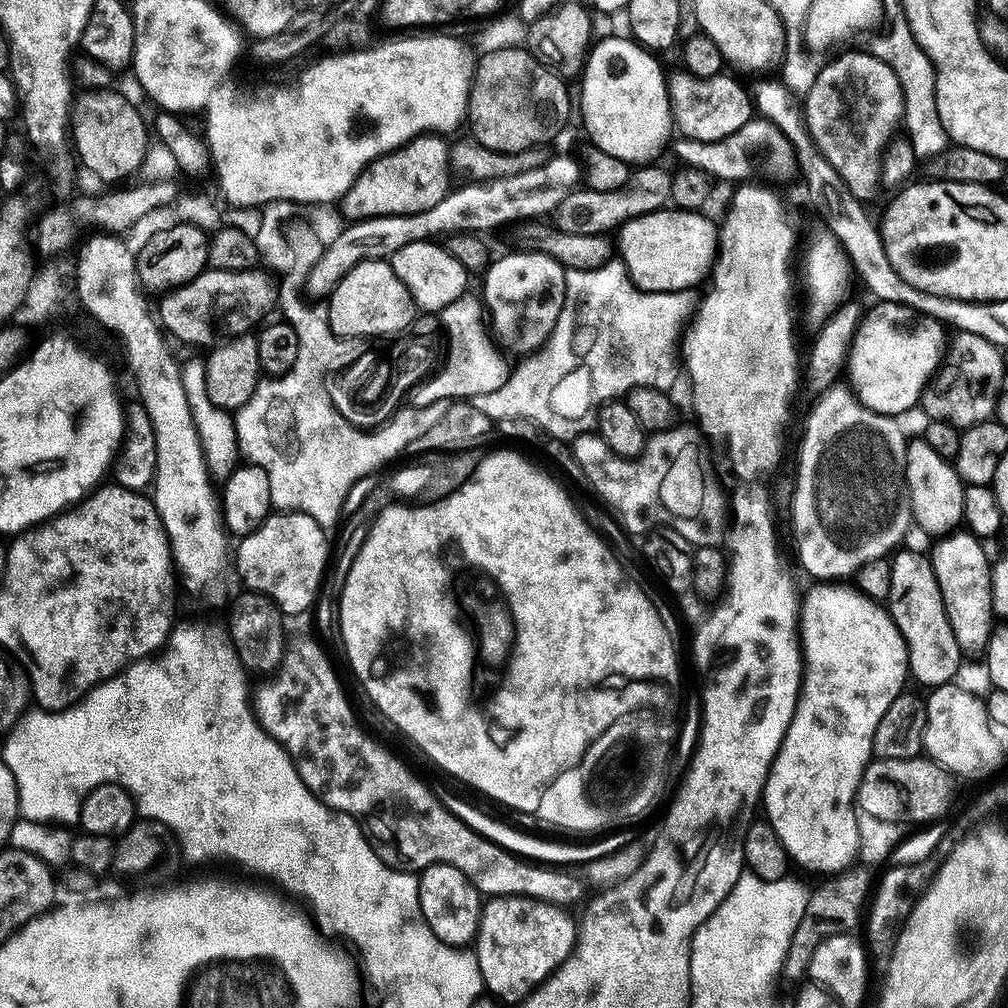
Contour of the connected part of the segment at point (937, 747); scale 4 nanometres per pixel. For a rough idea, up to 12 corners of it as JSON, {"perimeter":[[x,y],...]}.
{"perimeter":[[953,682],[925,697],[923,751],[953,777],[1004,764],[985,701]]}

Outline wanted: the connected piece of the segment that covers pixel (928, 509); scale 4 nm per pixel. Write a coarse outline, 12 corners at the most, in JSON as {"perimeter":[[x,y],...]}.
{"perimeter":[[923,438],[908,441],[904,482],[917,529],[961,527],[966,485]]}

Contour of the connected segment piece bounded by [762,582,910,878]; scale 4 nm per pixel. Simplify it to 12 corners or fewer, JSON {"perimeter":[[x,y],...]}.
{"perimeter":[[800,601],[804,683],[764,783],[789,861],[860,851],[856,791],[905,691],[887,607]]}

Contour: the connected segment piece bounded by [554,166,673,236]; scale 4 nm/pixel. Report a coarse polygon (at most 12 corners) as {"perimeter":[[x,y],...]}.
{"perimeter":[[640,166],[618,190],[569,192],[566,234],[603,236],[672,204],[673,173]]}

